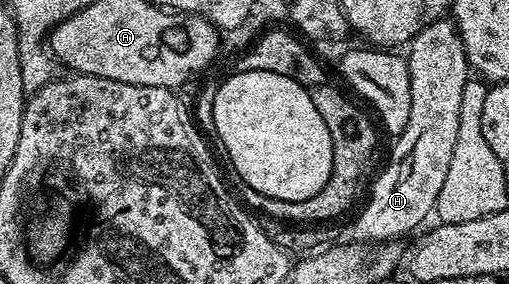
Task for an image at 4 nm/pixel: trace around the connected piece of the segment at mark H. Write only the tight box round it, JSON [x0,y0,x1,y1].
[354,160,450,244]

